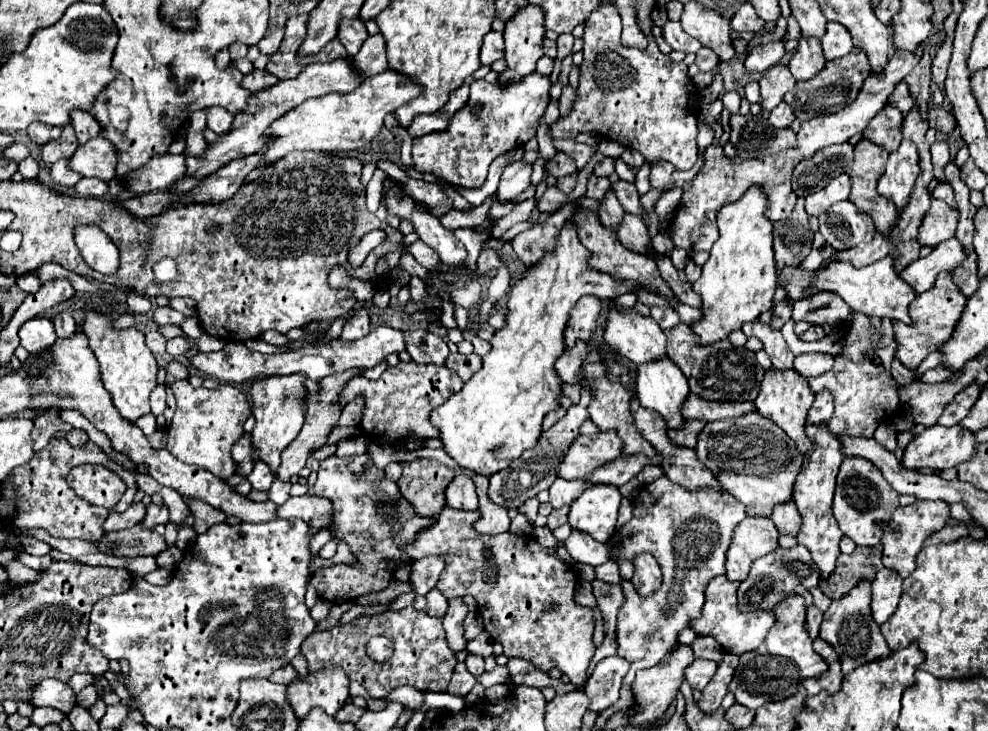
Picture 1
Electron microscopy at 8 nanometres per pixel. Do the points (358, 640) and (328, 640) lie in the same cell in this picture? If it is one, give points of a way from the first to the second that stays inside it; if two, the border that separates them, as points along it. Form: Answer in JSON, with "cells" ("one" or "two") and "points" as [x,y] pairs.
{"cells":"one","points":[[344,635]]}

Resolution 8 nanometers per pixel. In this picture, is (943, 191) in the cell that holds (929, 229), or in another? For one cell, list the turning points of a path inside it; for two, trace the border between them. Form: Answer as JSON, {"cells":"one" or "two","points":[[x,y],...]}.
{"cells":"two","points":[[931,197],[943,200],[944,202],[946,202],[946,204],[948,204],[948,206],[951,206],[953,209],[957,209]]}

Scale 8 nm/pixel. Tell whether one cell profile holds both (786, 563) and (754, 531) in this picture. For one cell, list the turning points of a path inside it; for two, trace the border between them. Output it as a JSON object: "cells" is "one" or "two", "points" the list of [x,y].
{"cells":"two","points":[[739,583],[748,577],[752,564],[758,558],[768,555],[770,552],[772,552],[772,550],[775,550],[779,546]]}

